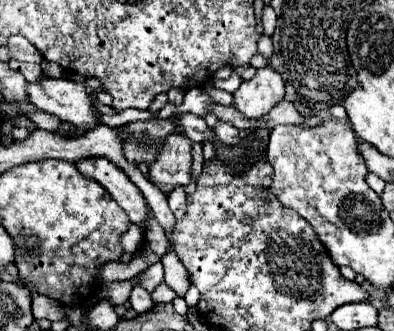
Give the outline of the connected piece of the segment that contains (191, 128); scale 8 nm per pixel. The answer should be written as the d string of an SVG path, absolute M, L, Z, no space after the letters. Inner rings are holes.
M178 114L172 116L172 120L182 128L182 132L192 140L192 142L206 142L206 140L216 140L214 132L206 126L204 118L196 114Z

